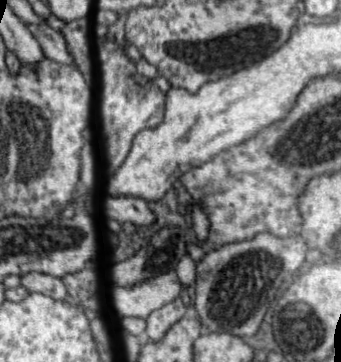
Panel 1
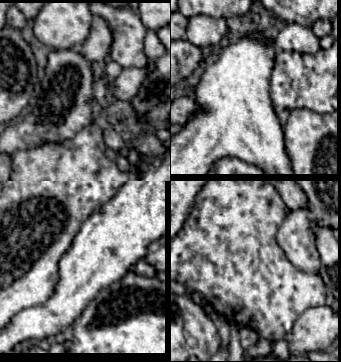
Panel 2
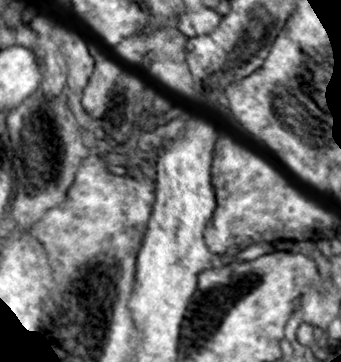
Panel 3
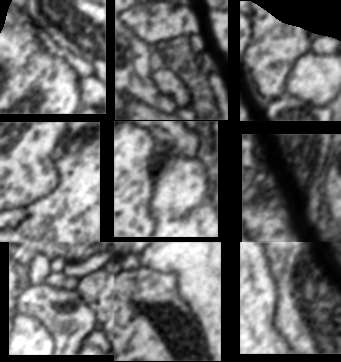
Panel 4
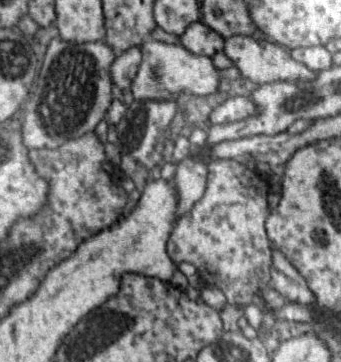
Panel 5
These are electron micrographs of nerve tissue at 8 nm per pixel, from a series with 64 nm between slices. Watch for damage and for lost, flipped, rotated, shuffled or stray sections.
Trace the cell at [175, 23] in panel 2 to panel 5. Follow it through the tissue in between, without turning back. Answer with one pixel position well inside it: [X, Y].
[198, 38]

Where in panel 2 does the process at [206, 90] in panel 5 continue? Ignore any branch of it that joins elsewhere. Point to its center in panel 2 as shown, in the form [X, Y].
[127, 86]

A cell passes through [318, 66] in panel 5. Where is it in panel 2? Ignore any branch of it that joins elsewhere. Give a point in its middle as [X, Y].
[296, 38]

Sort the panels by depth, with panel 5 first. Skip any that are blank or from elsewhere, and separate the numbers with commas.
5, 4, 1, 3, 2

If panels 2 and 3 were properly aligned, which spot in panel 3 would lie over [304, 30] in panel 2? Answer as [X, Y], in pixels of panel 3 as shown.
[196, 8]

